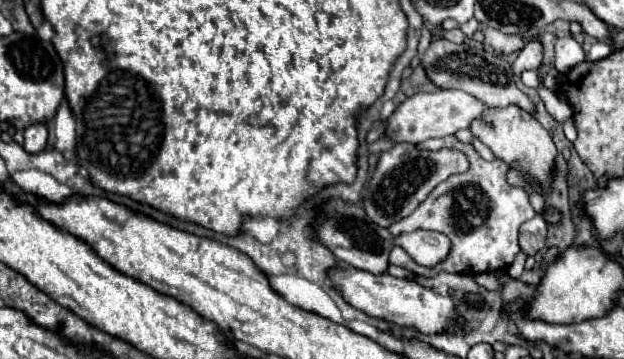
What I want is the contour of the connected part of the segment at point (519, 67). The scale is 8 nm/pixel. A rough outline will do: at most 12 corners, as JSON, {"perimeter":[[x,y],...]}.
{"perimeter":[[528,41],[512,63],[514,75],[538,69],[540,41]]}

